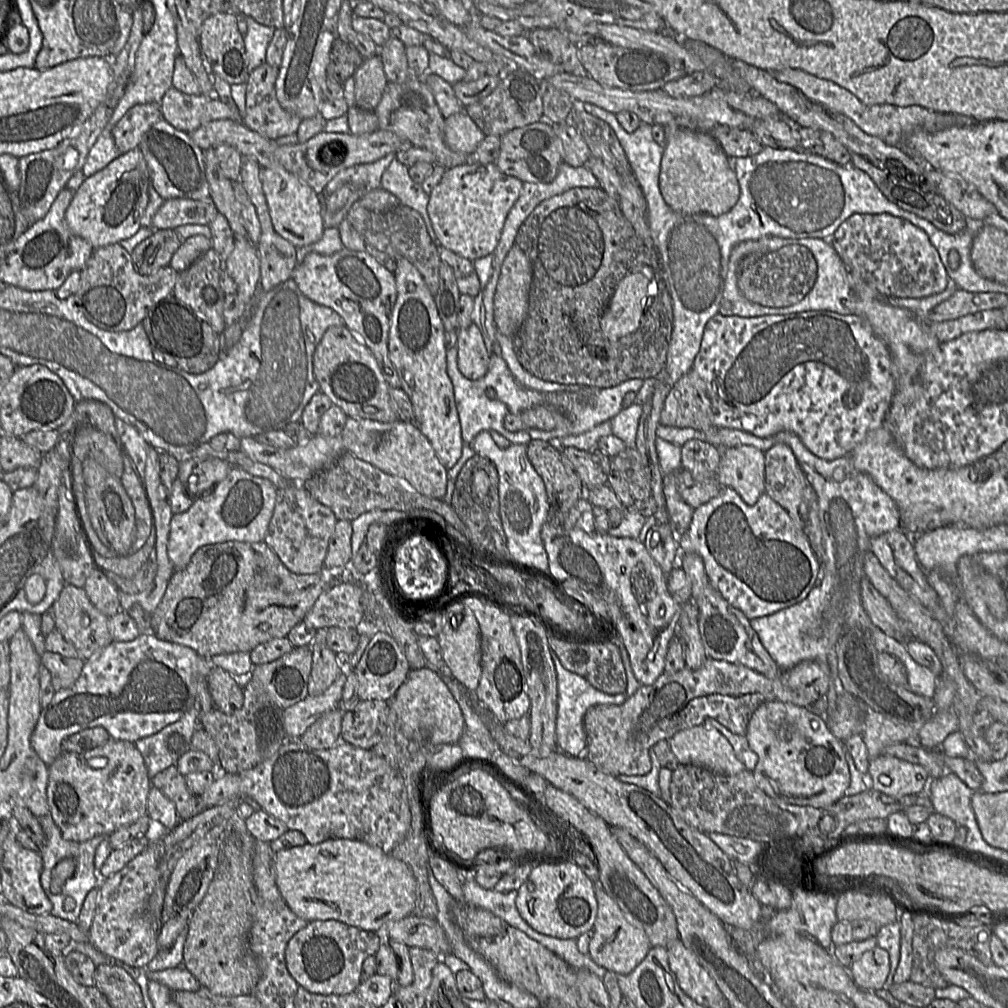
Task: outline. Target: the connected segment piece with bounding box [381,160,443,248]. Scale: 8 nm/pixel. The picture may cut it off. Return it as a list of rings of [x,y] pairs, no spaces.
[[[393,160],[381,177],[381,188],[390,192],[401,205],[417,211],[423,218],[429,236],[436,247],[443,247],[438,240],[427,212],[429,195],[425,194],[421,184],[415,183],[409,176],[408,168],[398,160]]]

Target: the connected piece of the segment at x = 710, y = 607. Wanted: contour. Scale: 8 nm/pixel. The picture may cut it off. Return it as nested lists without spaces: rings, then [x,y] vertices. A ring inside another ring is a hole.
[[[681,553],[677,566],[687,574],[692,585],[691,599],[698,607],[699,633],[708,657],[744,665],[769,679],[781,674],[781,669],[764,648],[750,620],[739,609],[729,604],[711,585],[702,558],[696,553]]]

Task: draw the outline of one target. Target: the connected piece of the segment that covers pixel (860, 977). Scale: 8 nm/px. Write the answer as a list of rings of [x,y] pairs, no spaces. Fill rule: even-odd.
[[[879,946],[864,952],[849,967],[855,984],[865,991],[876,991],[883,988],[889,970],[889,954]]]

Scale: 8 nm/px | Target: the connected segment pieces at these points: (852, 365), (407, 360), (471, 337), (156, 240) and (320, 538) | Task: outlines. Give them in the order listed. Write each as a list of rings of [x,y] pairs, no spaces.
[[[805,311],[787,315],[758,317],[716,314],[707,322],[704,328],[700,349],[694,359],[692,368],[705,383],[709,400],[707,416],[715,427],[742,430],[761,438],[771,437],[781,431],[790,431],[800,438],[812,454],[829,461],[849,455],[871,430],[884,423],[894,395],[893,364],[887,345],[861,317],[842,315],[831,311]]]
[[[405,258],[396,259],[393,273],[397,299],[392,309],[388,337],[389,359],[394,365],[402,390],[414,411],[414,424],[432,445],[440,463],[450,470],[463,449],[461,426],[454,390],[447,374],[445,329],[434,297],[419,271]]]
[[[472,323],[466,329],[457,329],[458,368],[469,380],[483,377],[489,367],[487,351],[481,330]]]
[[[154,230],[150,237],[139,243],[130,253],[135,271],[148,276],[169,266],[183,240],[185,239],[180,239],[173,230]]]
[[[290,482],[286,487],[277,489],[275,507],[264,542],[291,572],[326,574],[324,560],[336,522],[337,518],[330,508],[313,498],[300,483]]]

